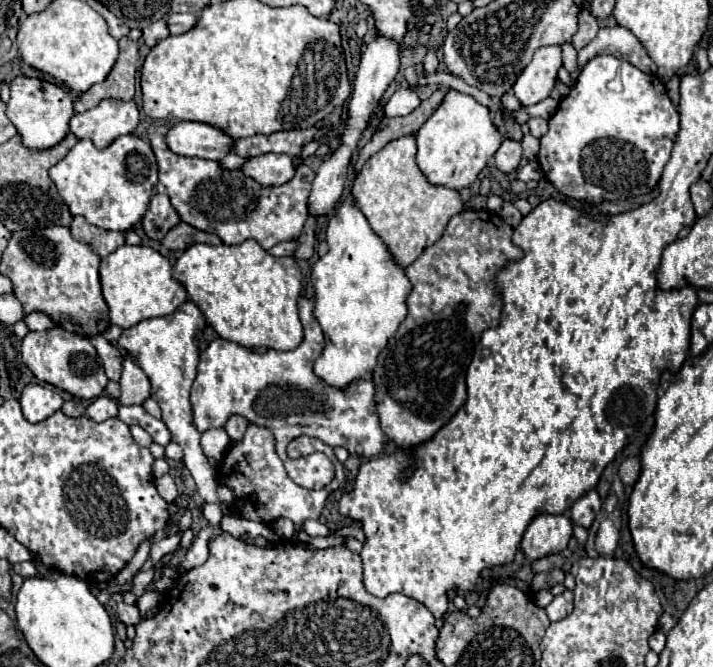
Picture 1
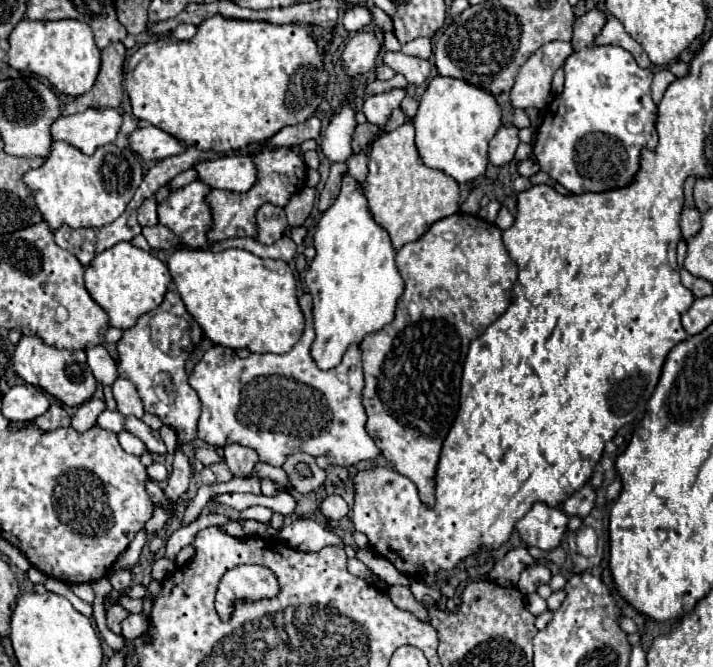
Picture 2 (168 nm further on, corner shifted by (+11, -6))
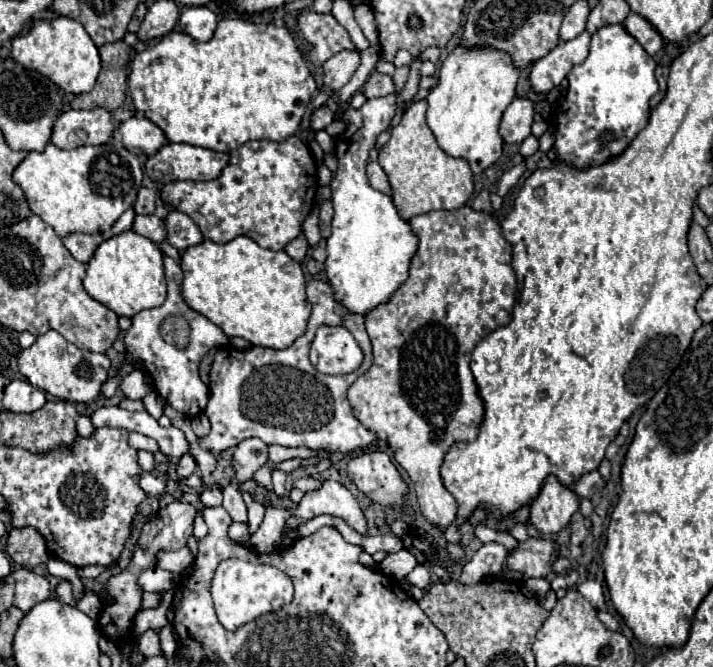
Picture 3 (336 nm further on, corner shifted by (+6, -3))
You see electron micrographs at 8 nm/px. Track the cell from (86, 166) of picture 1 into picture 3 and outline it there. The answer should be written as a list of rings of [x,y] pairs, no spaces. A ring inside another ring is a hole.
[[[119,142],[73,150],[47,144],[43,152],[29,152],[13,172],[13,182],[25,192],[29,210],[53,226],[59,238],[73,232],[97,234],[109,230],[115,220],[133,206],[141,178],[143,170],[137,156]]]

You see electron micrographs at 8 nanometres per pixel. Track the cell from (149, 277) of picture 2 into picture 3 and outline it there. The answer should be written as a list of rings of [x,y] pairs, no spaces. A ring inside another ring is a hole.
[[[129,230],[111,236],[101,242],[91,260],[87,262],[87,276],[83,286],[91,298],[111,308],[117,316],[135,316],[145,308],[155,308],[165,302],[165,274],[163,274],[163,254],[155,242]]]

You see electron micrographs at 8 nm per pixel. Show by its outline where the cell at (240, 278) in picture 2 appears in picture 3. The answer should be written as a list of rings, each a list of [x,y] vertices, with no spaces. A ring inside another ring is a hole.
[[[237,236],[225,244],[217,244],[213,240],[203,240],[197,246],[185,250],[181,258],[183,268],[183,298],[185,302],[213,324],[217,324],[229,338],[241,336],[255,346],[265,348],[287,348],[291,346],[307,328],[307,320],[311,314],[311,304],[305,296],[305,278],[301,264],[295,262],[287,252],[265,250],[257,246],[249,236]]]

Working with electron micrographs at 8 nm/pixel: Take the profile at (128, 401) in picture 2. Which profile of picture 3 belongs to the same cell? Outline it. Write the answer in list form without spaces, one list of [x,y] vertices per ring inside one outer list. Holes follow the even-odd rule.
[[[149,392],[149,394],[143,398],[143,402],[145,402],[147,412],[149,412],[153,418],[161,418],[163,408],[165,408],[165,400],[163,400],[161,396],[157,396],[157,392]]]

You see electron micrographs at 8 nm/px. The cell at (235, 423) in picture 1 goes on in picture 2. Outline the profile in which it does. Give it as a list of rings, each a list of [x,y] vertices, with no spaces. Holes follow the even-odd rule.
[[[230,443],[224,447],[224,461],[234,473],[234,477],[246,477],[252,473],[254,465],[258,463],[258,455],[250,447],[242,447],[238,443]]]

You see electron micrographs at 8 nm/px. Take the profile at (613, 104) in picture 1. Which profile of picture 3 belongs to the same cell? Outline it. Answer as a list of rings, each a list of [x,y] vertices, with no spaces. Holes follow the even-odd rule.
[[[607,24],[591,36],[589,56],[569,72],[569,90],[557,112],[557,158],[577,168],[597,166],[621,154],[629,140],[645,128],[649,100],[657,94],[655,60],[625,32],[623,24]]]

